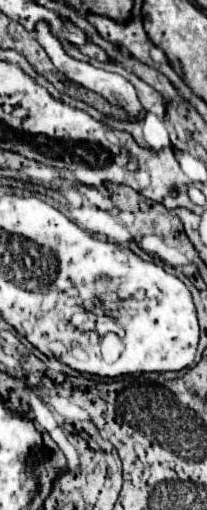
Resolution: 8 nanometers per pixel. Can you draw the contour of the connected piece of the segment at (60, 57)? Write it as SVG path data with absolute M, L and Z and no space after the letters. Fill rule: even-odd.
M40 23L40 25L36 27L36 39L38 39L38 43L44 47L44 51L48 53L48 57L52 59L54 67L60 69L70 81L74 81L74 83L78 83L78 85L82 85L82 87L86 87L86 89L90 89L90 91L102 95L110 105L118 105L118 107L126 109L130 117L138 117L138 115L140 115L142 105L140 105L140 101L138 101L136 89L132 87L132 83L130 83L128 79L124 79L124 77L118 75L118 73L110 73L110 71L96 69L96 67L92 67L90 63L84 63L84 61L78 61L78 59L72 59L70 55L66 55L64 49L62 49L62 45L60 45L60 41L50 33L50 29L46 27L46 23Z

